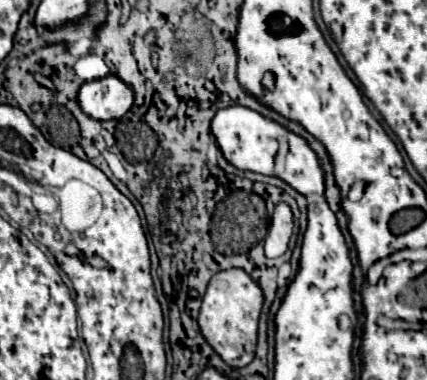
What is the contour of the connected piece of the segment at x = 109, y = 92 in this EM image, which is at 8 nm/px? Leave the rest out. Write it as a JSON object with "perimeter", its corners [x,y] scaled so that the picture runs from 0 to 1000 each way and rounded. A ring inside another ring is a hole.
{"perimeter":[[[274,197],[194,218],[185,239],[190,287],[232,318],[283,313],[311,282],[311,261],[316,245],[307,224],[283,213]]]}

